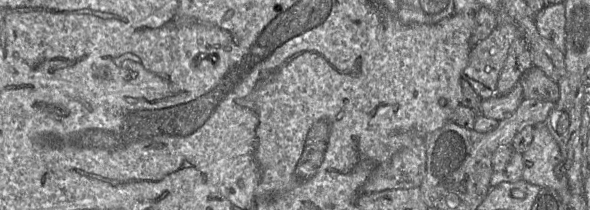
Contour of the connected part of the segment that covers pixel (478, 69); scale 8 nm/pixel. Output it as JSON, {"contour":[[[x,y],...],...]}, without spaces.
{"contour":[[[500,22],[492,33],[471,49],[469,62],[463,70],[463,79],[467,81],[482,101],[497,95],[499,76],[504,68],[509,49],[519,35],[519,29],[513,22]]]}

